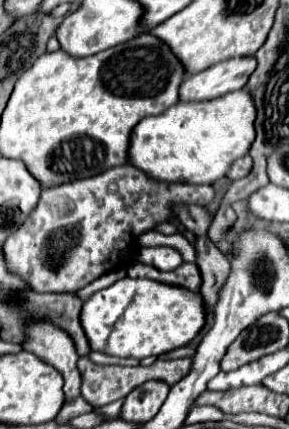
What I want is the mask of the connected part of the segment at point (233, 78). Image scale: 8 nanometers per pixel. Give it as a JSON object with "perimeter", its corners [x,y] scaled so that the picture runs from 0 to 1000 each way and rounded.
{"perimeter":[[[875,131],[799,135],[730,154],[723,163],[668,172],[626,196],[619,238],[702,238],[779,224],[806,210],[834,210],[882,154],[889,140]]]}

